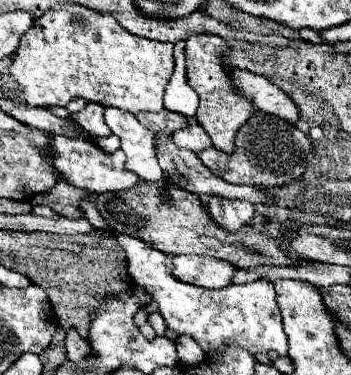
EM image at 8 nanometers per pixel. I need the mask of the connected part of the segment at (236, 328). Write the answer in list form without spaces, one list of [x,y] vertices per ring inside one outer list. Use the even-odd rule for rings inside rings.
[[[119,234],[119,244],[127,252],[127,272],[157,304],[165,318],[167,328],[177,336],[191,336],[205,356],[213,356],[225,350],[227,344],[245,348],[251,356],[267,354],[275,350],[279,356],[287,356],[287,334],[283,332],[281,314],[275,302],[275,288],[269,280],[255,280],[247,284],[233,284],[219,290],[209,290],[181,282],[173,276],[173,256],[159,252],[145,244],[143,240]]]

